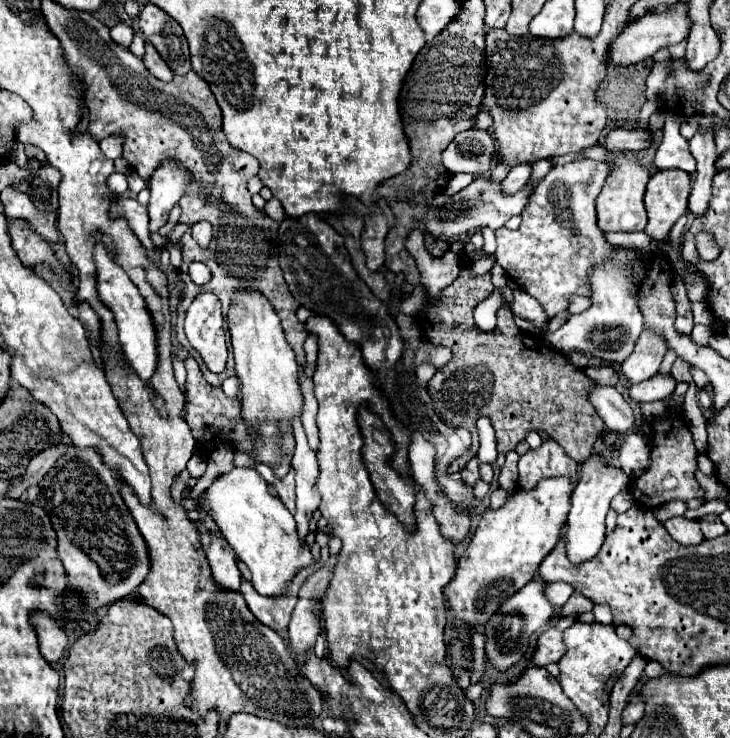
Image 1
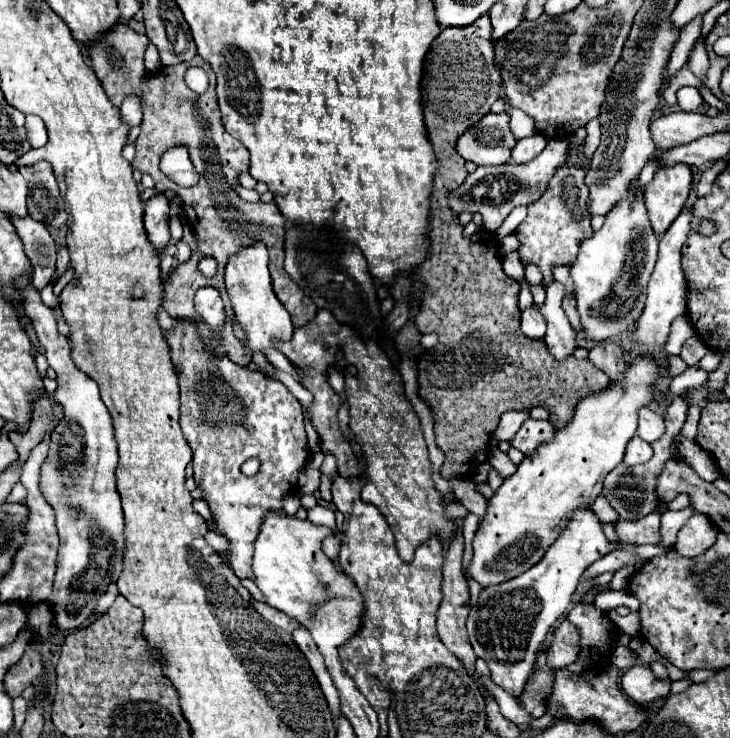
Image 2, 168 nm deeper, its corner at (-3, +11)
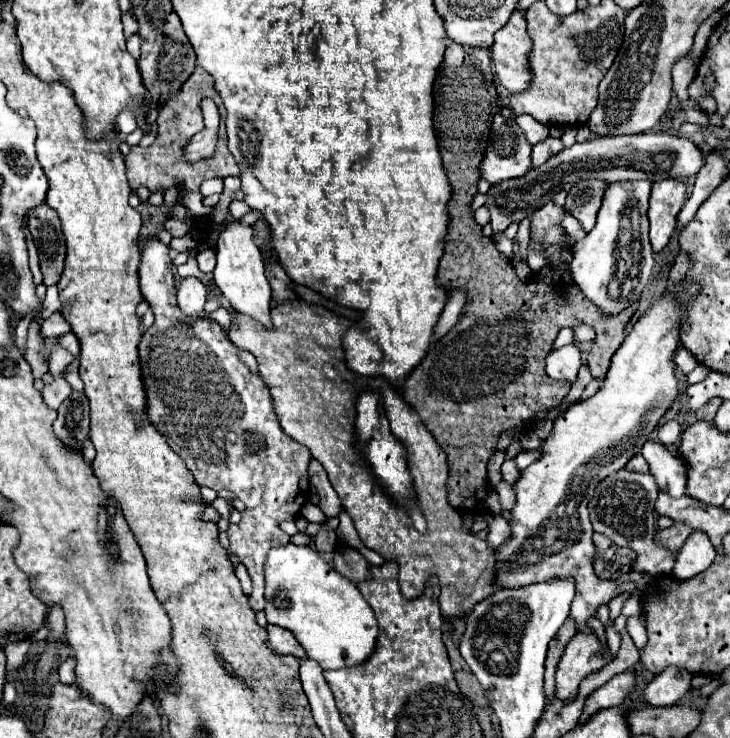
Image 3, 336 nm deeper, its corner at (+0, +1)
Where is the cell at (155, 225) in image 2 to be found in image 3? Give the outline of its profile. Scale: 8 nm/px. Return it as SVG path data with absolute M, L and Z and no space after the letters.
M149 237L145 241L139 265L139 285L143 299L151 305L155 313L155 323L143 331L139 343L139 365L145 385L143 421L145 425L155 425L157 431L165 435L169 447L185 461L199 487L231 491L237 495L237 499L245 503L241 523L229 525L227 535L231 541L231 553L247 567L253 581L249 605L253 611L261 611L265 607L263 567L267 553L271 547L289 543L289 535L281 529L281 523L299 515L303 503L307 501L307 489L311 489L307 477L307 465L311 461L309 449L295 443L281 431L269 399L269 391L265 391L265 383L261 383L257 375L251 373L249 367L239 359L235 347L229 345L229 339L225 337L221 325L209 319L187 317L177 307L169 247L155 237Z

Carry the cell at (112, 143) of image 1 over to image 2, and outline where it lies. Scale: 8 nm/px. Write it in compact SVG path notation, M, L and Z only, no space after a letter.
M136 97L126 99L120 107L120 117L128 127L136 127L142 121L142 109L140 109L140 101Z

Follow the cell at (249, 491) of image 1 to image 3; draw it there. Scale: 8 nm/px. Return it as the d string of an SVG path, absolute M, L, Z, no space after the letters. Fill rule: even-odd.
M293 543L273 547L265 565L265 581L267 621L289 629L299 643L305 643L305 635L313 635L313 655L321 655L323 669L325 659L329 659L329 667L341 669L341 663L337 663L341 655L371 655L365 647L357 647L357 643L365 643L365 635L369 635L369 643L377 643L379 627L373 609L357 585L325 563L313 547L297 547ZM277 595L281 595L289 607L277 607Z

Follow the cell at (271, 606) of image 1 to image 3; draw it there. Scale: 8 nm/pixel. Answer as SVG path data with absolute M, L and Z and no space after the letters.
M267 625L267 635L269 635L269 647L275 653L293 655L297 659L305 659L307 657L305 649L297 643L297 639L293 637L291 631L285 631L285 629L275 627L275 625Z

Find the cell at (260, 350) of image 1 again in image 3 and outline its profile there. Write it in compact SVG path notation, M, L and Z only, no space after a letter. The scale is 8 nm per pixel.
M231 219L225 223L223 233L217 241L217 267L213 271L215 285L221 289L225 299L231 303L231 307L243 315L249 315L251 319L265 323L269 327L271 323L271 287L265 277L265 265L263 265L263 253L257 247L253 239L253 227L241 225L237 219Z

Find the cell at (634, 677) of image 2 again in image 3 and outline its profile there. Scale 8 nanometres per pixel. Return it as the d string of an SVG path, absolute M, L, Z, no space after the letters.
M667 667L661 675L657 675L643 691L643 699L647 705L653 707L667 707L675 705L683 695L689 693L691 689L691 679L695 675L685 669L677 667Z

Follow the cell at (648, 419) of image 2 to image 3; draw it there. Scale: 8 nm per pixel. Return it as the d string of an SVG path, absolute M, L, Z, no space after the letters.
M651 441L645 443L641 453L649 463L649 473L655 477L657 489L673 499L683 497L687 479L685 479L685 465L681 463L679 455L673 455L661 443Z

